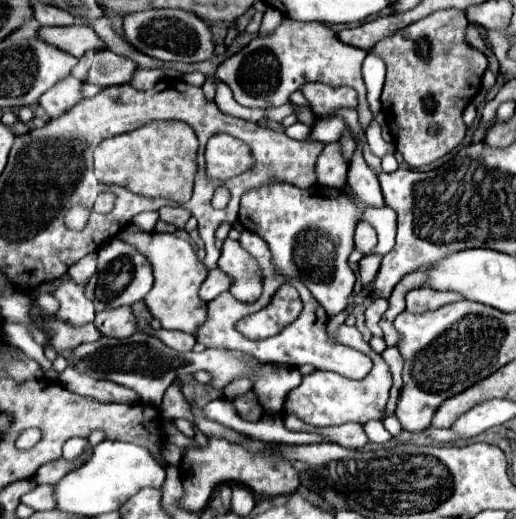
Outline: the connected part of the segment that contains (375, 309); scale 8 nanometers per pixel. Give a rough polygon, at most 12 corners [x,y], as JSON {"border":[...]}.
{"border":[[375,301],[365,311],[367,329],[383,337],[379,327],[387,301]]}

